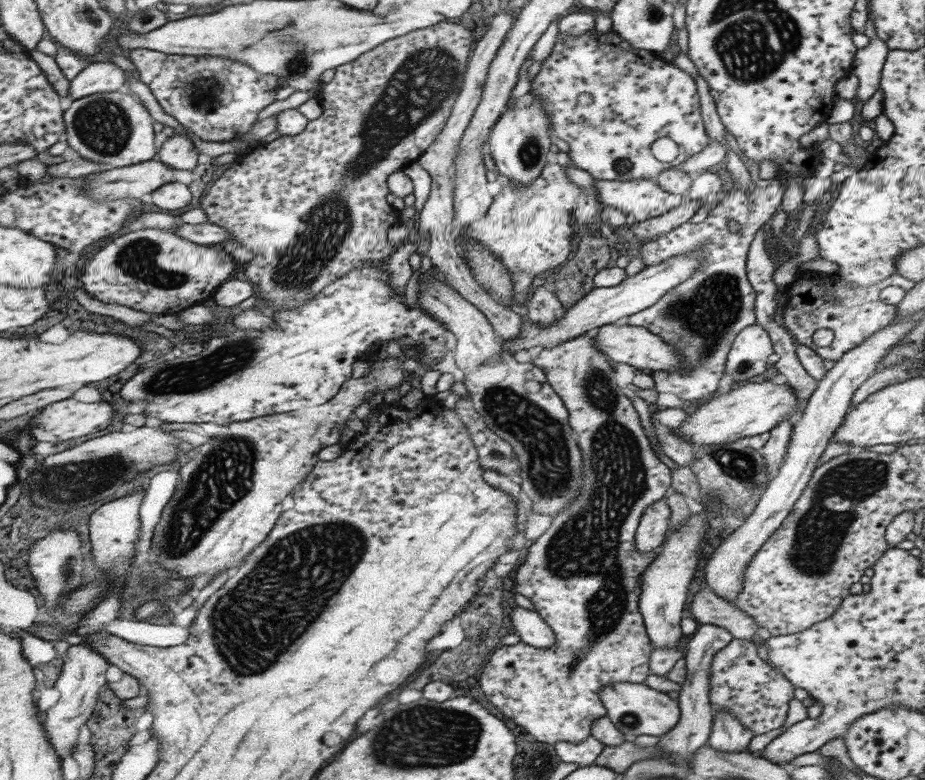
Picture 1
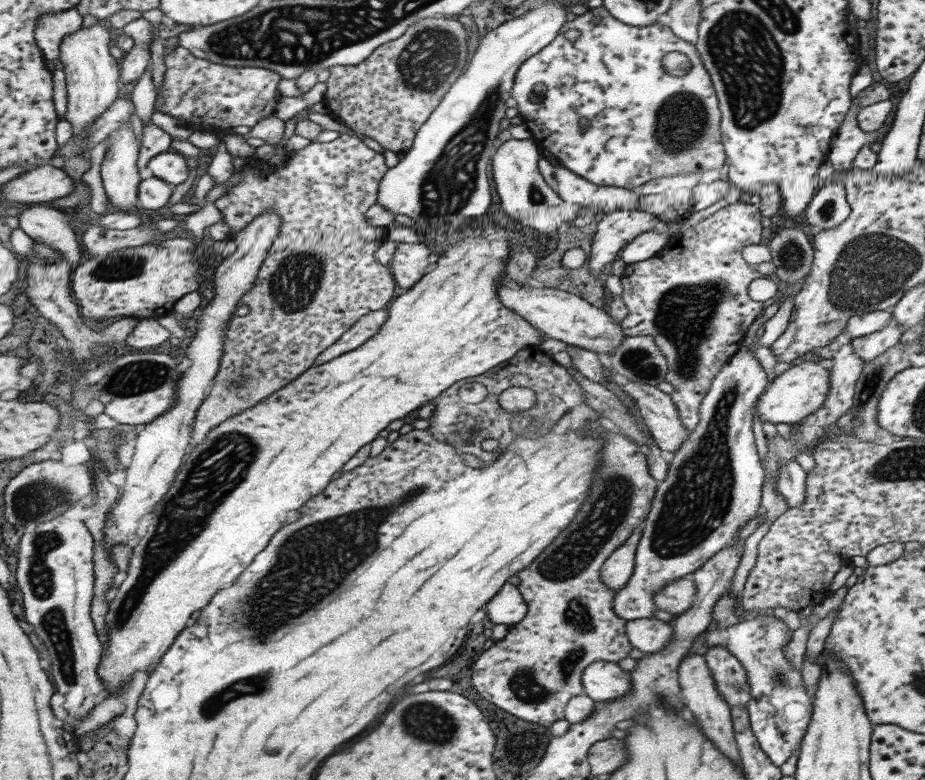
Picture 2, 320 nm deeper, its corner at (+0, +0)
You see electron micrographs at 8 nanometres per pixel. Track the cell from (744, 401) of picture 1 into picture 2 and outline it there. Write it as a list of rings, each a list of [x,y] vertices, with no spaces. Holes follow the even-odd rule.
[[[803,361],[797,365],[793,365],[782,374],[775,376],[766,390],[763,390],[761,397],[757,399],[756,406],[754,406],[754,417],[758,416],[761,422],[770,422],[773,424],[790,424],[796,425],[808,414],[813,414],[825,401],[829,389],[829,373],[828,370],[821,367],[818,363],[813,361]]]

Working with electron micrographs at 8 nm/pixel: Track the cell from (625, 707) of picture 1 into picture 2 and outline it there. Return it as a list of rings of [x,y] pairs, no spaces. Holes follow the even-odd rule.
[[[598,660],[588,664],[580,676],[582,692],[593,702],[608,703],[630,691],[630,678],[617,663]]]

